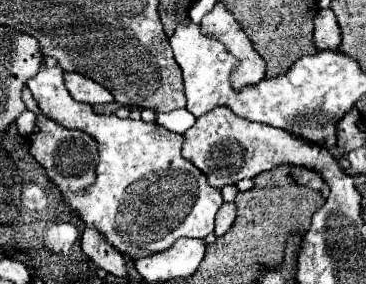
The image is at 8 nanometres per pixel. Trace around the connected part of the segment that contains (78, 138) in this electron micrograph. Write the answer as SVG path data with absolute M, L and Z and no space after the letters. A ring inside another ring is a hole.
M27 87L23 89L23 101L25 101L27 109L37 113L39 131L31 135L31 155L45 167L47 175L57 185L57 189L61 193L81 193L87 187L91 187L91 183L95 183L95 177L97 177L95 175L95 167L97 167L97 161L99 161L97 141L91 135L83 133L83 131L65 129L63 125L59 125L59 123L51 121L49 117L45 117ZM33 139L35 139L35 145L33 145Z

